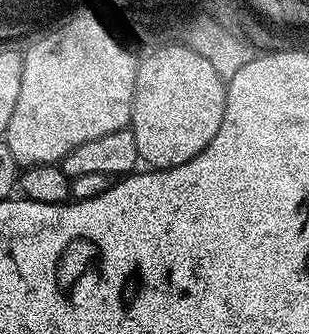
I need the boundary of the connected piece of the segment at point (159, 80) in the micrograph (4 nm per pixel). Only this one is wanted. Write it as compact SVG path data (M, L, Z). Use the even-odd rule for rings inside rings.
M162 45L154 50L158 51L138 64L130 127L136 137L139 160L147 168L179 167L196 158L210 144L212 137L216 137L226 108L226 83L199 52L179 45Z

